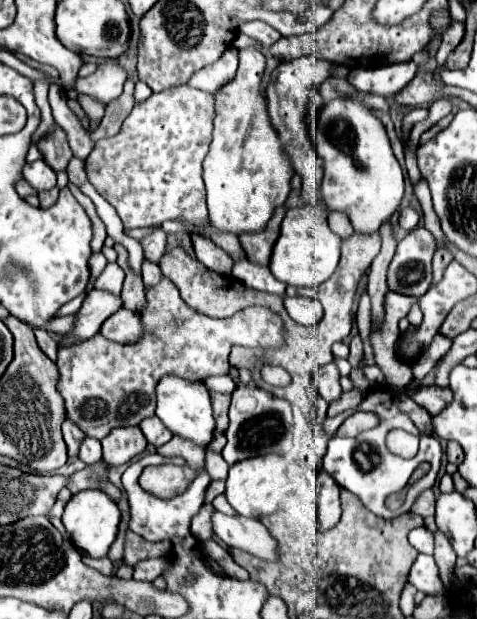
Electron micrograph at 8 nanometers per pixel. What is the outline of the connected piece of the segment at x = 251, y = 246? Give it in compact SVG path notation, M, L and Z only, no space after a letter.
M280 205L280 207L276 207L276 211L274 211L272 219L268 221L266 229L262 229L258 233L242 233L240 235L240 243L242 243L246 255L252 261L256 261L260 265L268 265L270 253L272 253L272 245L278 239L280 223L284 219L284 213L286 213L286 207Z

